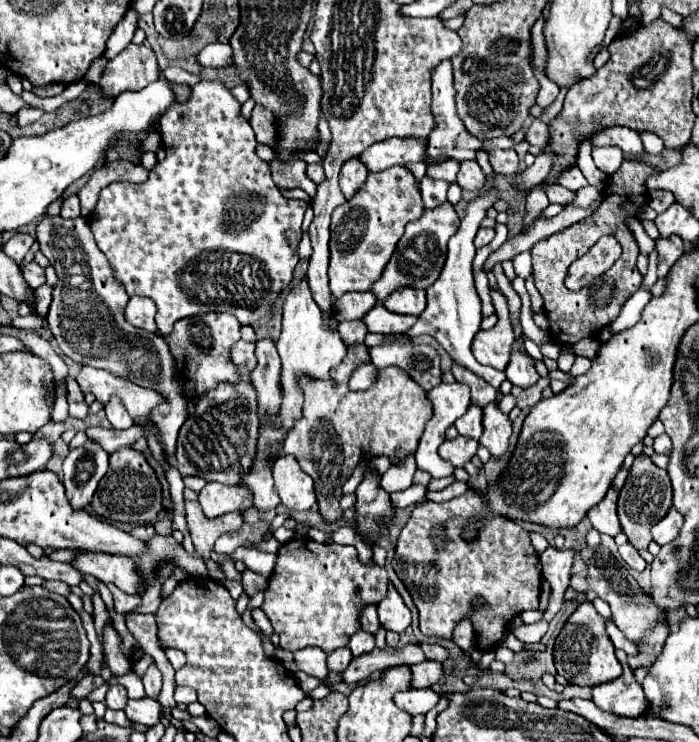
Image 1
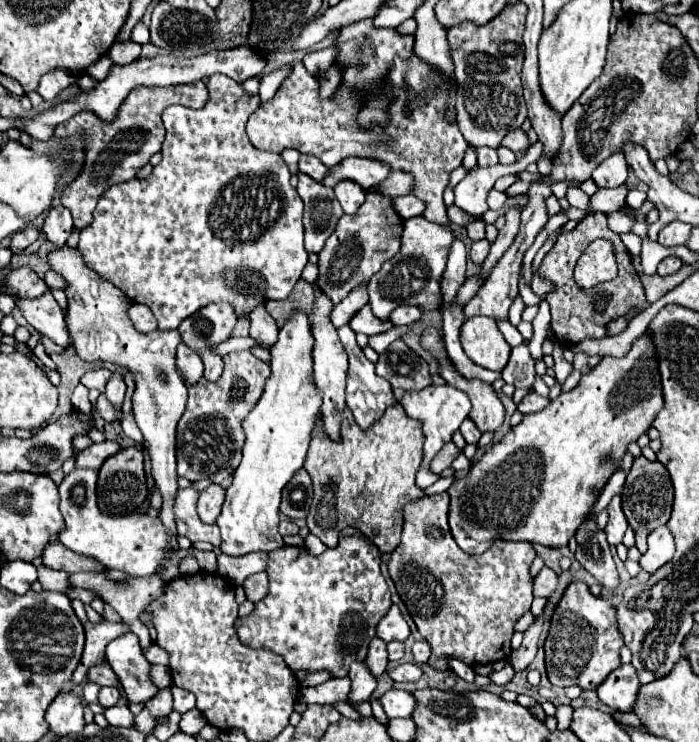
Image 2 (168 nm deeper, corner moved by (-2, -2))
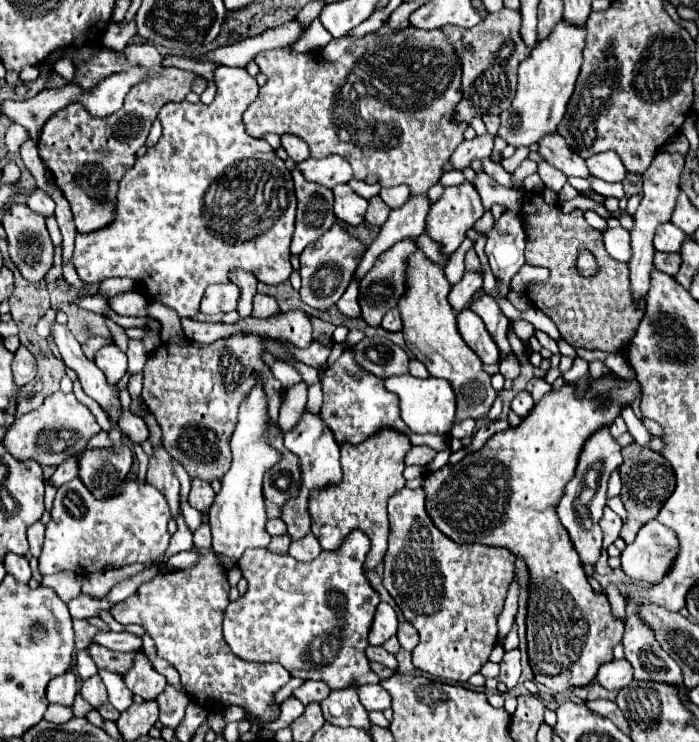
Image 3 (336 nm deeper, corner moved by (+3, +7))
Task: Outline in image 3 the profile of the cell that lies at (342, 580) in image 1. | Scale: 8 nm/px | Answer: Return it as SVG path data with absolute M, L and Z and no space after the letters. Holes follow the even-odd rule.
M353 530L337 552L321 552L311 562L297 562L289 554L275 554L267 548L253 548L237 562L249 588L243 598L231 602L225 610L223 636L233 654L247 662L277 662L293 678L323 680L331 690L341 690L359 684L377 684L379 676L369 668L365 648L367 634L373 624L375 608L381 602L377 592L369 586L363 572L363 560L369 552L369 538L361 530Z

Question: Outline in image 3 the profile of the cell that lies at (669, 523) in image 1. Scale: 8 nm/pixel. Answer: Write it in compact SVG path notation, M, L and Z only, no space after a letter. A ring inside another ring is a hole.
M649 520L649 522L637 532L635 542L629 544L629 546L621 552L621 570L623 570L631 580L635 580L635 582L657 584L657 582L661 582L661 580L669 574L669 570L671 570L677 554L679 554L677 534L675 534L671 528L663 526L659 520Z

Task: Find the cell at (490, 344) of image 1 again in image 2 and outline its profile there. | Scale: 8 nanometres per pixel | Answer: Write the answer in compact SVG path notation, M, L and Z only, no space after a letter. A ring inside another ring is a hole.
M477 316L462 325L462 347L476 363L492 371L502 371L510 357L510 345L499 331L494 319Z

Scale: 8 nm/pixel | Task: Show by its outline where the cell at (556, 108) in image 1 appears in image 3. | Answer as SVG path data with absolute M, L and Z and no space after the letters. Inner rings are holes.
M471 182L445 188L443 196L431 204L431 210L429 210L427 220L425 220L425 234L441 246L441 252L445 256L451 256L461 246L461 242L465 240L467 230L473 228L473 224L483 216L483 212L485 212L485 208L483 208L481 198L479 198L479 194Z

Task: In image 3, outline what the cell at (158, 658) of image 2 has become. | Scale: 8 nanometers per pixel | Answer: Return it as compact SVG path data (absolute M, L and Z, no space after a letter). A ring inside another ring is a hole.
M97 632L91 638L91 644L107 646L107 648L119 650L119 652L135 652L141 648L141 638L137 638L129 632Z

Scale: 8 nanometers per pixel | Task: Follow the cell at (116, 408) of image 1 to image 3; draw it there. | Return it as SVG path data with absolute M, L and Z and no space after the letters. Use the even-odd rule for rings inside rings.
M109 344L97 350L95 364L105 372L109 384L117 384L127 370L127 356L117 344Z

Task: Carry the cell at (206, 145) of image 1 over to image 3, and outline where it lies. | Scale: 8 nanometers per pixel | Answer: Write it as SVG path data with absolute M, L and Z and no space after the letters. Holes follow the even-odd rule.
M219 66L215 70L215 86L217 86L217 96L209 106L203 104L191 104L191 102L169 102L159 110L159 120L163 124L163 134L159 138L159 142L147 150L147 154L143 158L137 158L135 166L121 178L119 182L119 194L117 194L117 212L115 212L115 220L109 228L101 228L97 232L89 232L89 234L77 234L75 238L75 252L73 252L73 266L79 274L79 278L83 282L103 282L105 278L113 278L113 276L127 276L133 278L139 286L139 292L143 292L149 300L157 300L169 308L173 308L179 316L195 316L199 312L199 302L203 298L203 292L207 288L207 284L213 282L229 282L227 274L229 268L245 268L247 272L251 272L259 282L265 284L281 284L285 280L289 280L293 268L291 268L291 254L289 254L289 244L291 244L291 234L293 234L293 224L295 224L295 192L293 192L293 178L291 172L285 168L283 160L275 154L275 150L259 138L253 138L245 132L243 126L243 112L245 108L257 98L259 86L255 82L255 78L251 78L247 74L247 70L243 68L227 68L227 66Z

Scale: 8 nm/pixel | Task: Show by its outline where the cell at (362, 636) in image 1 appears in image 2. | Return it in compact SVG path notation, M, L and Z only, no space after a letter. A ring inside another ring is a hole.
M366 659L352 661L348 675L352 679L352 693L350 693L348 701L352 701L352 703L368 701L372 691L376 689L376 677L370 673Z

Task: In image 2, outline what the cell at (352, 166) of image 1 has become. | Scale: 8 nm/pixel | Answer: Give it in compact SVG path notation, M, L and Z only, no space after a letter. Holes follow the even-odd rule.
M342 179L334 187L334 193L336 193L336 199L340 201L344 213L348 213L348 215L354 215L366 199L366 191L360 185L356 185L354 181L348 181L348 179Z

